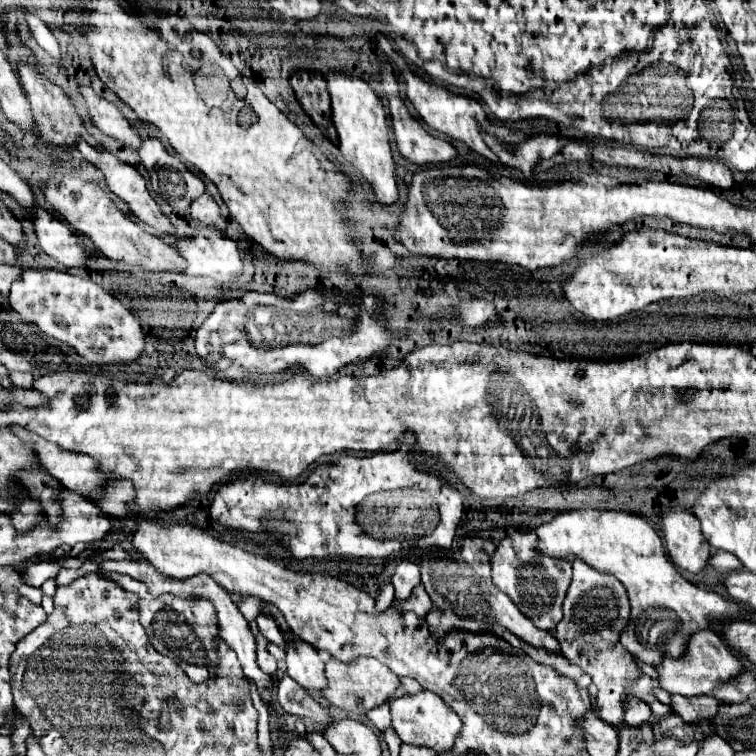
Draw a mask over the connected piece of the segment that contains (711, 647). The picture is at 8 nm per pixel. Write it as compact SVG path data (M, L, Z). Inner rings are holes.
M695 631L695 635L691 635L691 639L687 641L685 655L679 661L671 657L663 657L655 681L661 689L665 689L671 695L685 695L685 697L709 695L719 681L739 675L741 671L743 671L741 659L733 651L729 651L729 647L719 635L715 635L713 631Z

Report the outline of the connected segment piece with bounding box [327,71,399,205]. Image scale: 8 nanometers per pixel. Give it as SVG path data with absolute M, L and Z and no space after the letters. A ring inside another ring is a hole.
M339 71L327 75L327 89L331 97L331 119L339 137L339 151L343 157L365 177L375 189L375 199L383 205L391 205L399 199L395 163L389 145L389 125L381 99L373 93L371 85L359 77L349 77Z

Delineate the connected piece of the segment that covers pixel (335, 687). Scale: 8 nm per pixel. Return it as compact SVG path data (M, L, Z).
M361 657L351 665L341 663L337 659L329 659L325 675L327 675L327 687L323 689L323 697L331 705L345 709L347 713L367 713L369 709L389 701L389 695L399 687L399 677L373 657Z

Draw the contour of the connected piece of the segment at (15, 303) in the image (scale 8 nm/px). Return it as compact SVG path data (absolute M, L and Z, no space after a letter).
M21 269L21 279L11 285L9 303L23 317L25 323L33 323L47 337L63 341L93 365L137 363L139 355L145 349L145 333L135 315L117 297L109 295L91 279L83 279L59 269Z

